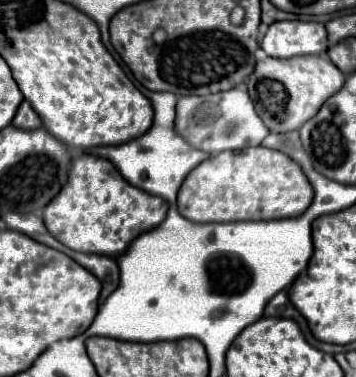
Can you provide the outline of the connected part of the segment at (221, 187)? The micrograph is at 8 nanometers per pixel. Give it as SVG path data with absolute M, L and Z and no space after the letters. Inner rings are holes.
M266 147L222 151L194 167L178 191L178 211L194 223L260 221L300 215L312 201L312 185L300 165Z

